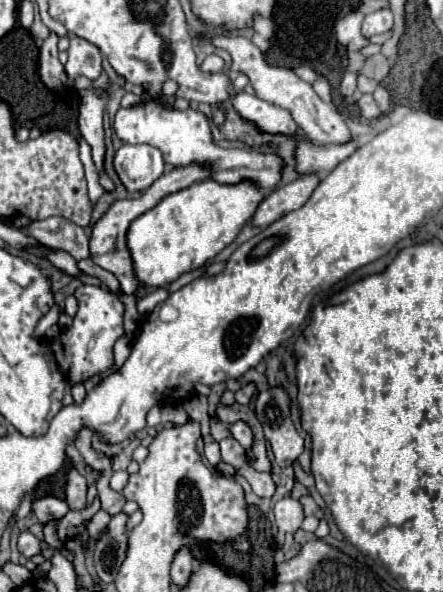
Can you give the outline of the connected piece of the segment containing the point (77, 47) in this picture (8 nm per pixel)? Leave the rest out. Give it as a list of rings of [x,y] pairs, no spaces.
[[[70,35],[70,47],[68,47],[68,63],[64,65],[68,75],[68,85],[74,85],[74,77],[84,75],[88,79],[98,79],[102,73],[102,57],[96,45],[88,43],[86,39],[80,39],[76,35]]]

